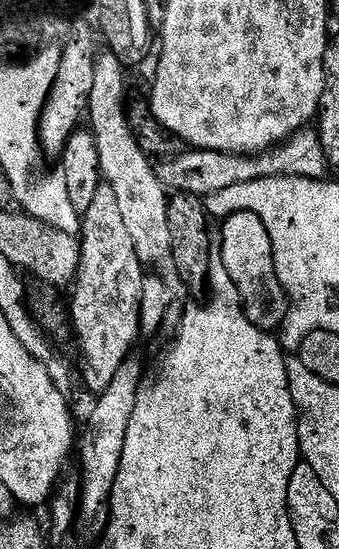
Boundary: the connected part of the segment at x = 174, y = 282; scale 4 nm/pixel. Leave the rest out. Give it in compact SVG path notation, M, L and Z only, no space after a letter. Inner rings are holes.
M107 49L102 50L95 60L94 84L91 88L87 108L87 123L98 145L101 174L115 189L115 199L119 201L119 213L123 213L123 225L135 241L135 253L146 268L152 269L167 285L174 300L187 295L185 283L175 269L175 257L171 249L171 225L167 225L169 195L159 181L150 156L143 153L129 126L127 102L125 103L125 75L127 69Z

